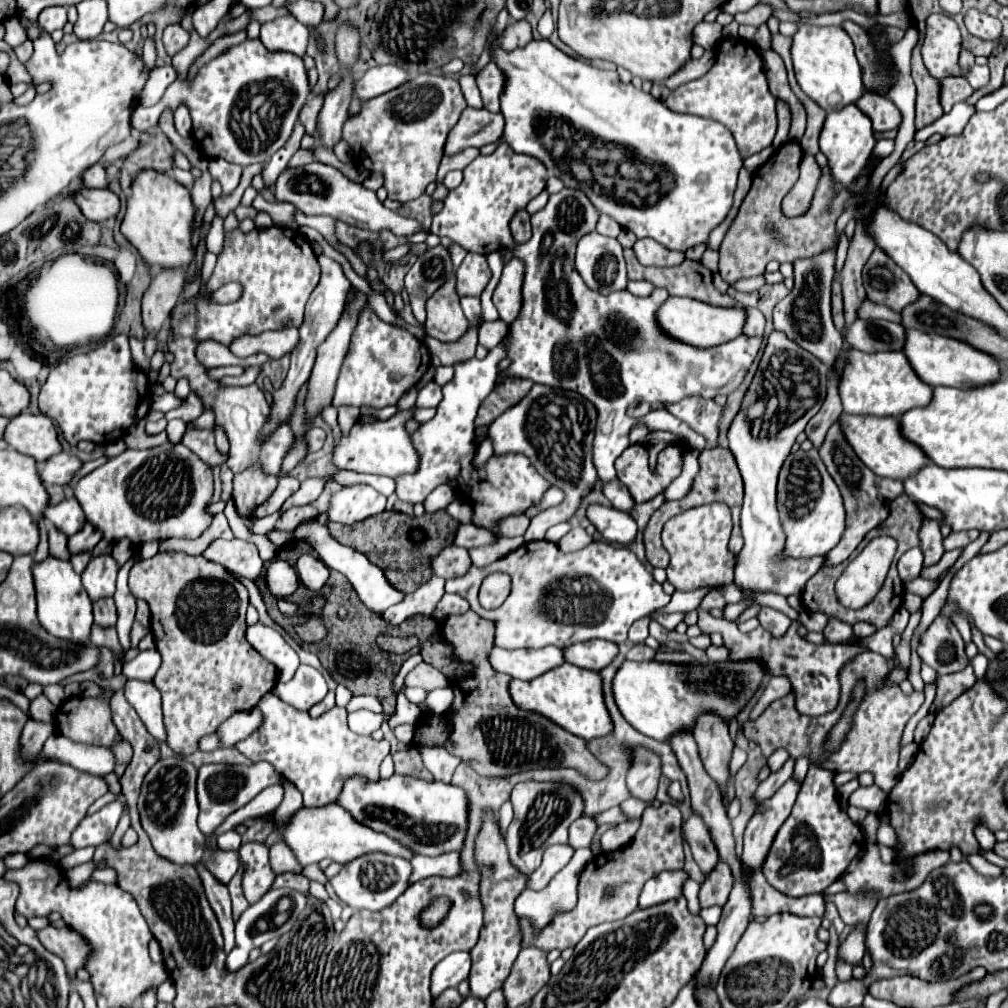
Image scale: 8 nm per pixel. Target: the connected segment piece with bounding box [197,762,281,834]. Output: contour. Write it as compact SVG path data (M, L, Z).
M259 762L251 766L229 766L229 764L203 764L199 768L197 778L197 800L199 800L199 830L205 834L211 834L231 812L245 806L249 800L253 800L263 788L271 784L279 784L281 776L275 772L271 764Z

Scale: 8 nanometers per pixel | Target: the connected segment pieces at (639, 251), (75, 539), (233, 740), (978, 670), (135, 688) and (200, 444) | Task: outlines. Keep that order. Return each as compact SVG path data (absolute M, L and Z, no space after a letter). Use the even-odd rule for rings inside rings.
M651 238L637 240L633 250L643 266L677 266L685 260L685 252L671 252L669 248L663 248L663 244Z
M87 522L87 524L83 526L83 530L81 530L81 532L73 534L73 536L69 538L67 548L69 548L69 552L71 552L71 554L91 552L91 548L93 548L99 540L101 540L101 532L99 532L95 526L91 526L91 524Z
M259 710L233 714L216 731L219 742L221 742L221 748L233 748L237 744L237 740L245 740L259 724L261 724Z
M977 654L977 656L971 660L971 666L973 666L977 678L985 678L985 672L987 672L987 666L989 666L989 660L987 660L983 654Z
M127 680L125 698L137 710L137 714L143 720L149 734L155 736L159 742L165 742L165 724L163 724L159 690L151 682Z
M189 428L181 440L187 448L195 450L197 456L201 456L207 464L213 466L221 466L227 462L229 454L223 454L217 450L215 446L215 438L213 438L213 430L201 430L201 428Z

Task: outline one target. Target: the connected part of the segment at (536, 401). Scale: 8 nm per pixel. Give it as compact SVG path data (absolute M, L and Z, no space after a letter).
M533 384L531 392L513 408L503 412L499 420L489 426L489 438L493 442L495 454L505 456L511 452L525 454L535 470L551 484L563 490L565 498L561 504L551 506L531 518L525 532L525 542L545 538L549 526L567 522L577 512L581 500L593 490L597 482L597 472L593 464L593 438L595 438L597 410L595 406L571 390L561 390L553 386Z

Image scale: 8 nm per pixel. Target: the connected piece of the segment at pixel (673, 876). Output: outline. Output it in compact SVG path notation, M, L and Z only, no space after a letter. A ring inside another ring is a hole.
M665 870L655 878L647 880L639 896L639 908L651 908L667 900L677 900L683 896L683 884L689 878L685 870Z

